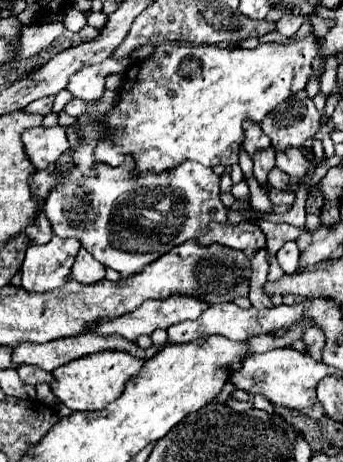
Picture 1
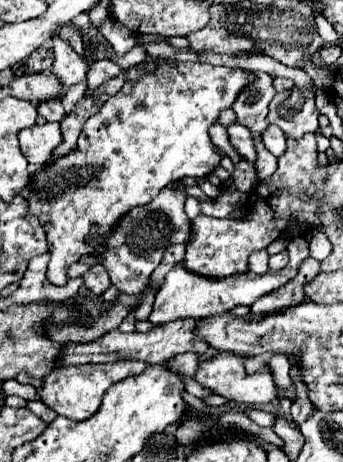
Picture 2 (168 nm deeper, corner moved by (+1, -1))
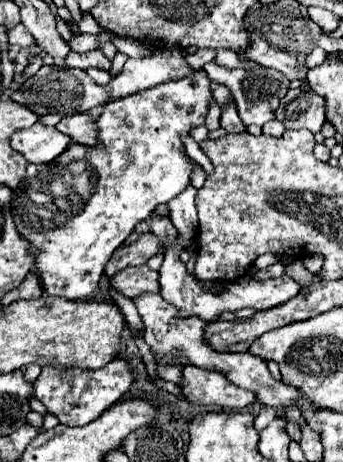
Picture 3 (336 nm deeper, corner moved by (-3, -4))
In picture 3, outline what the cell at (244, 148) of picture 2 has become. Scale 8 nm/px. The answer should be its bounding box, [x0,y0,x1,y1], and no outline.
[221,101,245,133]

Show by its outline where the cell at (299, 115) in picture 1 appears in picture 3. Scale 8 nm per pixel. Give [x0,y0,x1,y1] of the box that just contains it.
[277,87,325,133]

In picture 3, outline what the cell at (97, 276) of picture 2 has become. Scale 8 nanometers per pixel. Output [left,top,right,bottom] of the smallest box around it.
[111,265,159,299]

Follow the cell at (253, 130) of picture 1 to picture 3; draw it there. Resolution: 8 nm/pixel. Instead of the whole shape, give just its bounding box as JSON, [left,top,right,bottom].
[203,61,289,125]

